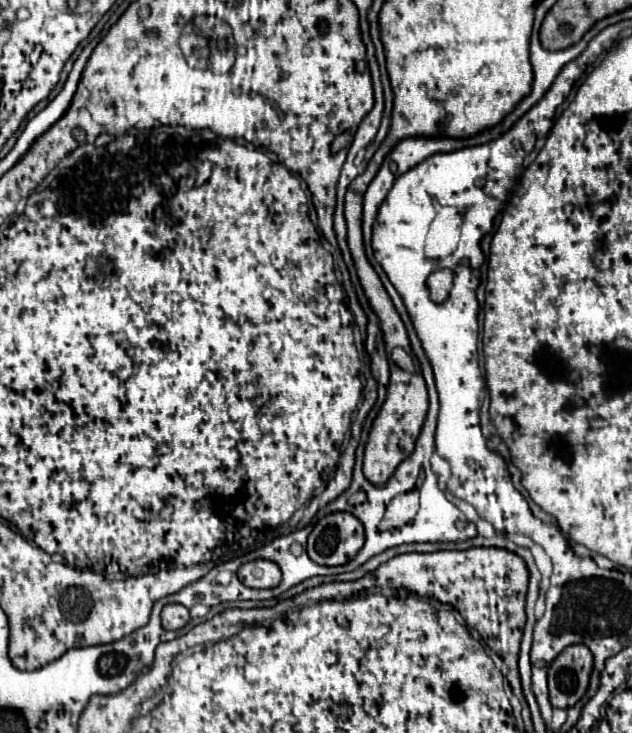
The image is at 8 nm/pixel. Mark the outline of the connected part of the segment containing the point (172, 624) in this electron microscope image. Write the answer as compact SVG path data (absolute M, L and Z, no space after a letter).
M166 605L162 609L162 627L168 631L178 631L188 623L190 615L184 605Z

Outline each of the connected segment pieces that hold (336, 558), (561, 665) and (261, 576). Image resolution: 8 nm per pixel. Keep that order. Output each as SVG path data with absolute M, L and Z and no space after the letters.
M332 513L322 517L306 545L308 557L324 567L346 565L364 545L364 527L352 513Z
M586 645L564 649L548 667L550 703L560 709L576 705L588 691L592 673L592 653Z
M256 559L238 569L238 579L250 589L274 589L280 583L280 569L272 561Z

